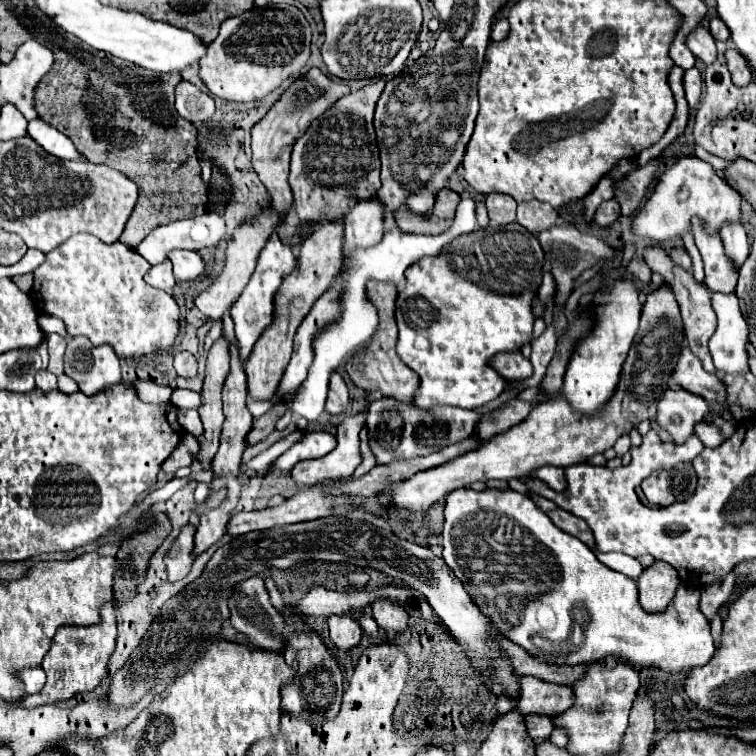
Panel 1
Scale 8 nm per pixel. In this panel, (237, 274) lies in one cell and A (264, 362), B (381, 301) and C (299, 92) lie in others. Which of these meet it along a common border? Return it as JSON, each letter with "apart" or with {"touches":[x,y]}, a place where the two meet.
{"A":"apart","B":"apart","C":{"touches":[276,213]}}

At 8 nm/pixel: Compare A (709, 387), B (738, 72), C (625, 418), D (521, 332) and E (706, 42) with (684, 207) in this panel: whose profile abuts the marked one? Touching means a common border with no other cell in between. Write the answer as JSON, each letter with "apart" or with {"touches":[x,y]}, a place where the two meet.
{"A":"apart","B":"apart","C":"apart","D":"apart","E":"apart"}

